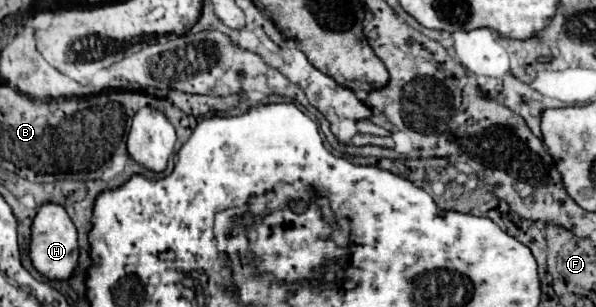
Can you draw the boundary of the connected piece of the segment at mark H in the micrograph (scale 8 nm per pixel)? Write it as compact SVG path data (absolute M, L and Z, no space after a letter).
M45 202L39 206L33 222L31 222L31 242L29 242L29 258L37 272L41 272L49 280L67 280L77 266L79 246L77 246L77 230L69 220L63 206Z

